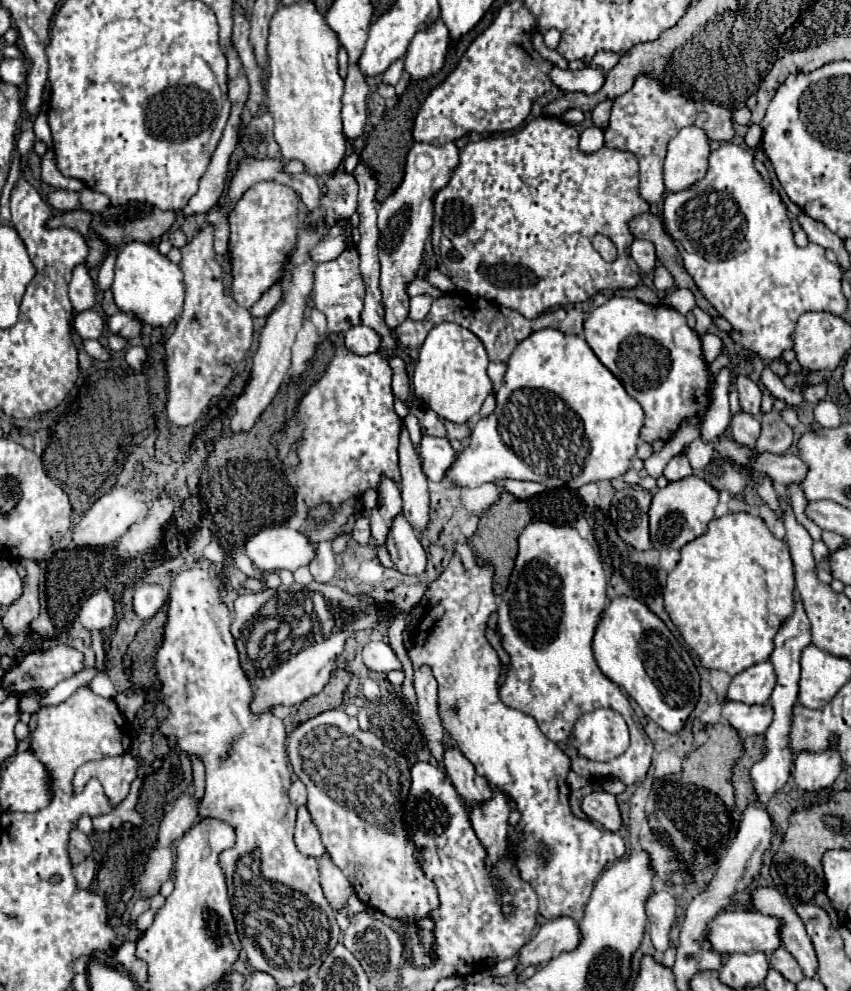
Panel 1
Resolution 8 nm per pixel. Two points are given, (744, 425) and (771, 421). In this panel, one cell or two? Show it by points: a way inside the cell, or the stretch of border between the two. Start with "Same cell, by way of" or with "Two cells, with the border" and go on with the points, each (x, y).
Two cells, with the border (753, 449), (761, 434), (761, 422), (759, 421), (759, 419)

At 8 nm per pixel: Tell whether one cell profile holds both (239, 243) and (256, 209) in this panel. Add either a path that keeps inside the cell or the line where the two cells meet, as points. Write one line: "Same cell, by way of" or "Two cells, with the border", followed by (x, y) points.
Same cell, by way of (252, 225)

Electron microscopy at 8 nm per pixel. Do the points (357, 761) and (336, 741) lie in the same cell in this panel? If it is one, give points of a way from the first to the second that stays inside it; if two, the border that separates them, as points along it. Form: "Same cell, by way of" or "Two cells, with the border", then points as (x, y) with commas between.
Same cell, by way of (346, 752)

